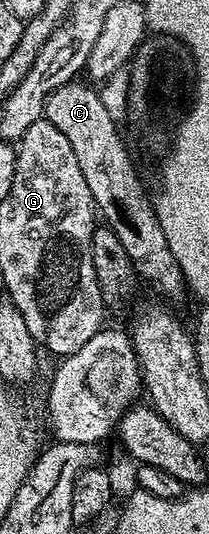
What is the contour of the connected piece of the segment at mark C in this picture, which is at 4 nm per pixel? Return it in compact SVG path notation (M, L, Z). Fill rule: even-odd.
M74 79L67 82L63 87L56 89L48 99L45 100L44 120L50 121L63 135L67 135L67 143L71 143L71 151L75 151L75 159L79 159L79 171L83 171L83 179L87 179L87 187L91 187L91 199L96 212L103 216L104 224L109 226L115 235L119 235L119 243L123 243L123 251L131 259L138 278L142 282L150 281L163 296L169 301L177 301L184 293L187 293L185 276L175 259L171 255L171 247L167 243L167 235L163 235L163 227L157 218L157 210L151 197L145 194L145 185L133 166L133 157L117 130L118 122L103 107L103 99L96 88L89 85L80 85L80 80Z

